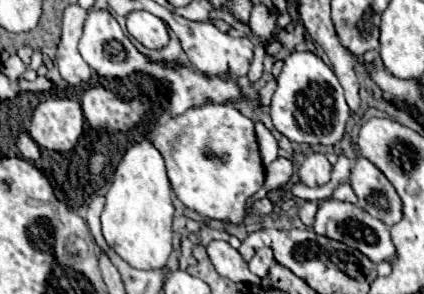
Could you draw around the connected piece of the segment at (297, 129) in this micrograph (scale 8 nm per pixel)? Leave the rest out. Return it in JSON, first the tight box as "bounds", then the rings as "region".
{"bounds":[271,50,349,146],"region":[[[295,50],[285,56],[283,70],[277,76],[277,90],[271,100],[271,118],[275,128],[291,142],[333,146],[343,138],[349,106],[337,76],[321,56],[309,50]]]}

